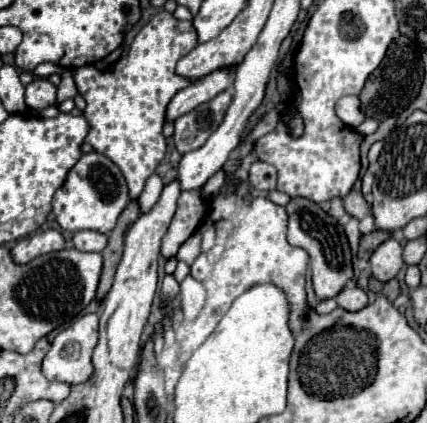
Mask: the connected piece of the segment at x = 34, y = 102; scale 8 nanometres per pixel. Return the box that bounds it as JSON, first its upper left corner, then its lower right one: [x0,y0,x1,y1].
[26,78,56,112]

